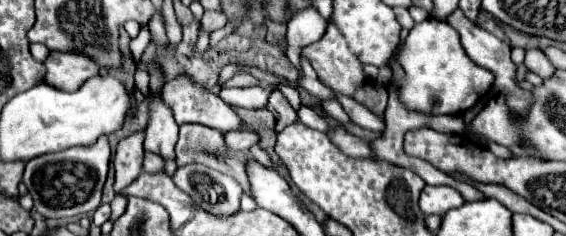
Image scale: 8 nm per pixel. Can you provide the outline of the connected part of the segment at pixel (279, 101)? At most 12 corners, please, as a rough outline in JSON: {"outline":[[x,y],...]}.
{"outline":[[282,92],[268,103],[276,110],[276,134],[296,120],[296,112]]}

